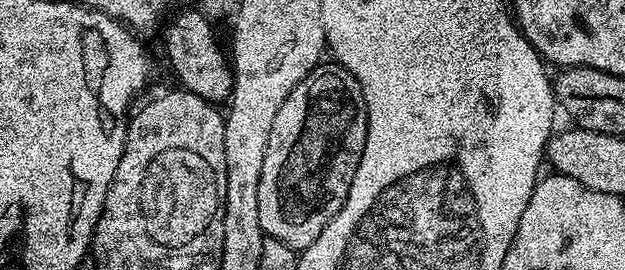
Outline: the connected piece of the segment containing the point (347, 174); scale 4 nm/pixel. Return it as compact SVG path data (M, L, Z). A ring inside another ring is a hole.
M321 62L294 90L290 90L290 98L282 102L282 110L274 117L274 126L270 126L270 142L266 142L266 162L262 162L262 182L258 182L258 222L262 222L262 230L265 236L278 238L278 242L286 242L286 246L297 250L303 250L322 234L322 230L342 210L346 198L350 194L350 186L354 182L354 174L358 170L358 162L362 162L362 154L366 146L366 134L368 133L368 111L364 105L364 95L358 86L358 82L347 70L335 62Z

